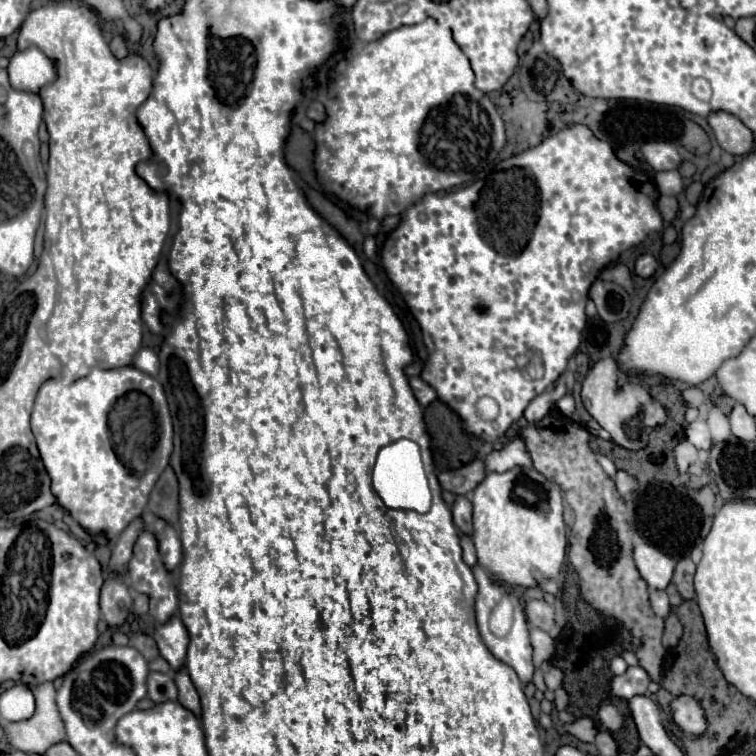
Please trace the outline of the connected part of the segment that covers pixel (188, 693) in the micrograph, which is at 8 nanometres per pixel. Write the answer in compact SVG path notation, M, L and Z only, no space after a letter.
M179 668L175 672L175 684L177 684L177 690L179 690L179 702L189 708L193 714L201 714L201 702L199 702L199 694L187 674L187 668Z

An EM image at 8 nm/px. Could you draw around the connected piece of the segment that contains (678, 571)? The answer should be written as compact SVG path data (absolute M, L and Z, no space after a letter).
M681 558L675 566L675 574L673 574L673 582L679 590L679 594L685 600L691 600L695 596L693 590L693 576L695 576L695 564L691 558Z

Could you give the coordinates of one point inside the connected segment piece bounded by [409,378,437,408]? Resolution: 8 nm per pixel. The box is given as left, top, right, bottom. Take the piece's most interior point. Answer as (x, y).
(423, 392)

